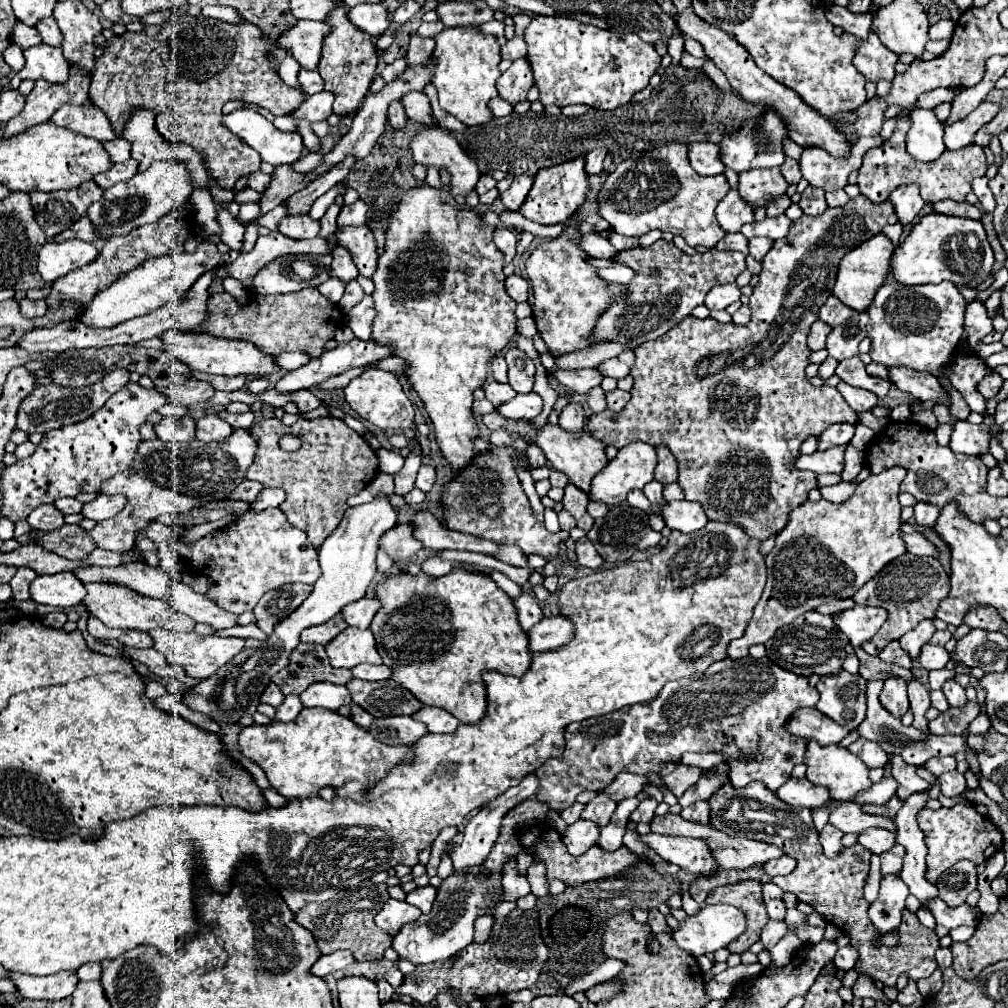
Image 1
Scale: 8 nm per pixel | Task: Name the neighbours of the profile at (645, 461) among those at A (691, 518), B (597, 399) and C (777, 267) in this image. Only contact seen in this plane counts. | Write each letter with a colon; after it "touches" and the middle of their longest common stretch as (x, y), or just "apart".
A: apart
B: apart
C: touches (636, 442)

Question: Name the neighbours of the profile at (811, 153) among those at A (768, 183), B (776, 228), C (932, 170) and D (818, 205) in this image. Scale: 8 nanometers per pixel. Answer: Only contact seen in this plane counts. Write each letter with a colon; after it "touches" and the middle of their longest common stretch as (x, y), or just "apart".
A: apart
B: apart
C: touches (868, 150)
D: touches (817, 187)

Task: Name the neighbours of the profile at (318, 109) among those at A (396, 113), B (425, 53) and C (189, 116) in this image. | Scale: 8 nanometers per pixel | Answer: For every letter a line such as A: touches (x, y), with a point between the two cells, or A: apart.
A: apart
B: apart
C: touches (300, 104)

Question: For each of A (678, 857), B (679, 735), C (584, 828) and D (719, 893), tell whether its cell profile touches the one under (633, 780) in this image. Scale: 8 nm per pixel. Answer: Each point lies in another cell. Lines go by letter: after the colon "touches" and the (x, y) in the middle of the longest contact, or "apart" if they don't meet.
A: apart
B: touches (618, 774)
C: apart
D: apart

